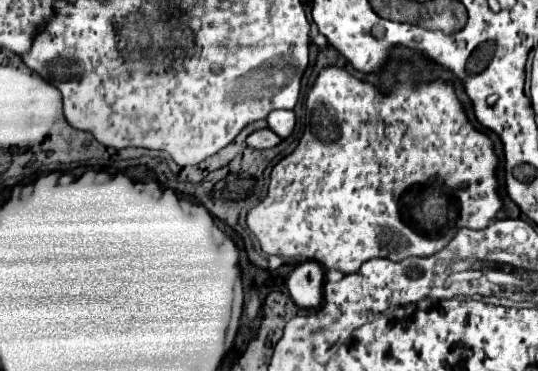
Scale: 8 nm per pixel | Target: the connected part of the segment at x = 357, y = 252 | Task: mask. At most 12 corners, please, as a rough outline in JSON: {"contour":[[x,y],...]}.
{"contour":[[324,67],[246,225],[354,273],[502,209],[452,81]]}

